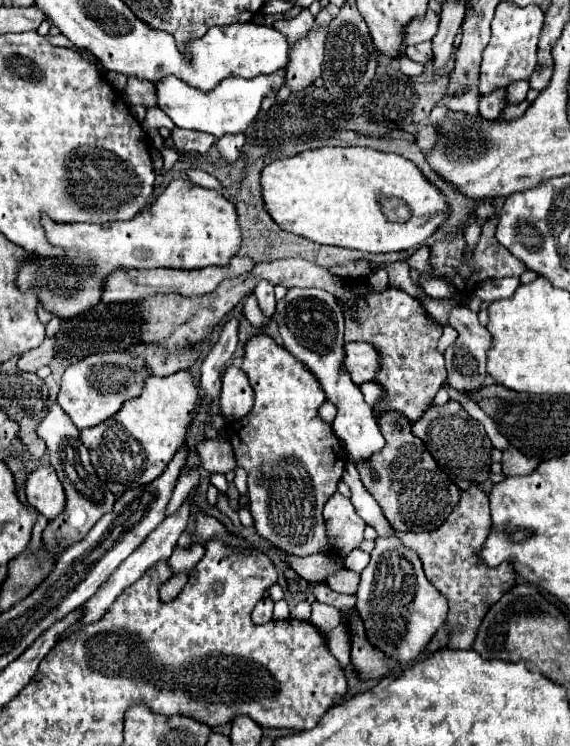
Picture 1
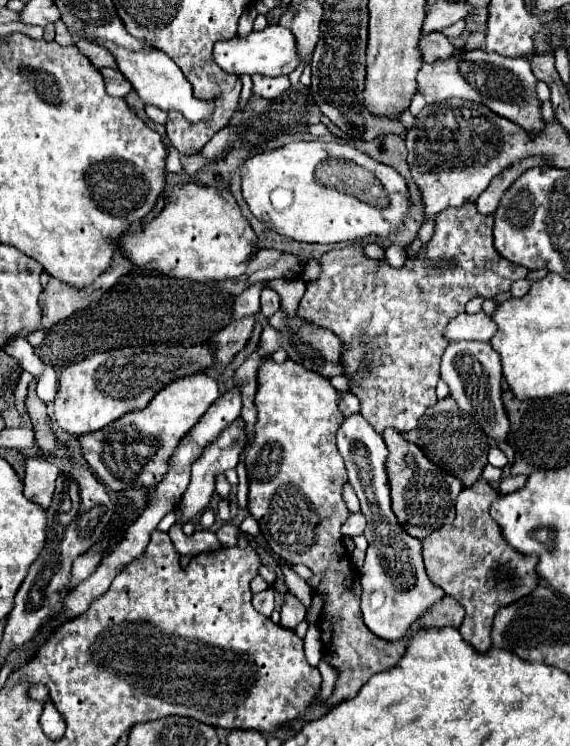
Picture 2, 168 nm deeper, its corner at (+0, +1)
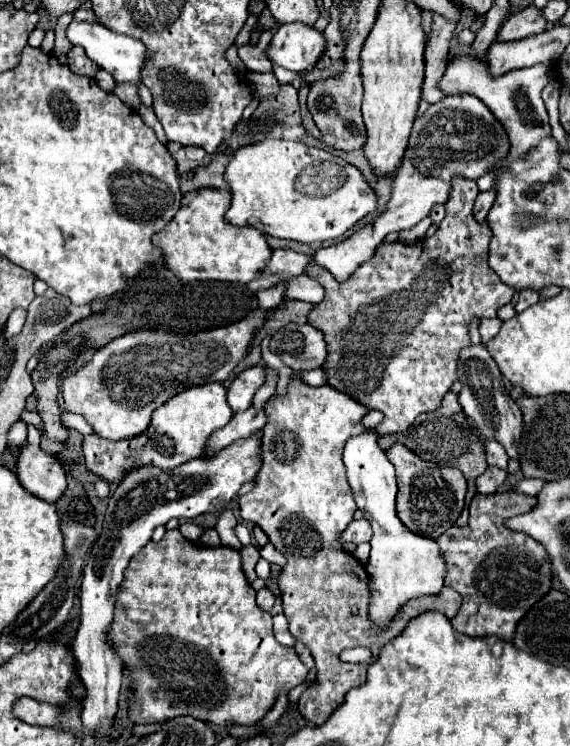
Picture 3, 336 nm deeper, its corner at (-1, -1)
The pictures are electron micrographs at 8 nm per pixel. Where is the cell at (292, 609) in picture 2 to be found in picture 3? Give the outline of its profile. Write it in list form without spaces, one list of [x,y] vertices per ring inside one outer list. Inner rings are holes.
[[[293,378],[285,396],[269,398],[265,412],[263,466],[255,488],[239,498],[241,518],[257,524],[287,558],[279,574],[283,614],[289,620],[291,634],[311,650],[317,668],[315,686],[303,690],[299,698],[299,714],[307,722],[321,726],[339,708],[345,694],[365,682],[367,664],[339,660],[345,648],[367,646],[371,652],[379,652],[413,616],[439,610],[453,618],[459,612],[461,596],[453,588],[441,588],[437,596],[411,600],[389,622],[389,628],[377,628],[369,620],[369,574],[337,540],[357,510],[345,476],[343,448],[349,436],[359,436],[367,430],[361,420],[369,408],[327,384],[313,388]]]

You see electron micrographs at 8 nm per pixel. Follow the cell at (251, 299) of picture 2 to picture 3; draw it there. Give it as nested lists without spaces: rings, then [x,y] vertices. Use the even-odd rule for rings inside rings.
[[[301,274],[285,280],[285,294],[295,300],[319,304],[325,298],[325,288],[321,288],[321,284],[317,284],[317,280],[309,278],[307,274]]]

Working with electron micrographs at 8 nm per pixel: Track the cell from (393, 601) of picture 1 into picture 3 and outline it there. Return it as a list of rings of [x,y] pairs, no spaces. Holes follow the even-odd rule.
[[[365,432],[361,436],[349,438],[343,462],[347,466],[347,480],[355,494],[355,502],[359,510],[363,510],[365,518],[373,526],[371,538],[371,558],[369,558],[369,590],[371,590],[371,604],[369,614],[371,622],[377,626],[387,626],[389,620],[397,614],[397,610],[413,598],[437,594],[443,588],[445,578],[445,558],[441,556],[441,548],[435,540],[417,536],[401,524],[395,512],[395,496],[397,496],[397,482],[395,482],[395,468],[387,460],[385,452],[377,444],[375,432]]]

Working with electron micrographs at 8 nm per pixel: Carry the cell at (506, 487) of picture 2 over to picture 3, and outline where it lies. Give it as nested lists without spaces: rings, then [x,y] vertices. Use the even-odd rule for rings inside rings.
[[[521,480],[517,484],[517,490],[525,492],[525,494],[531,494],[531,496],[537,496],[545,484],[547,484],[545,480]]]

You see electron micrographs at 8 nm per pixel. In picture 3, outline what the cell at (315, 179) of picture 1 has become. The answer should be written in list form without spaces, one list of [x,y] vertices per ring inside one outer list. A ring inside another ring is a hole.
[[[267,138],[257,144],[241,146],[225,170],[225,180],[231,188],[231,208],[225,214],[231,226],[253,226],[263,234],[287,238],[295,242],[325,242],[341,238],[355,222],[375,212],[377,196],[361,176],[361,172],[343,158],[331,156],[321,148],[311,148],[301,142]]]

